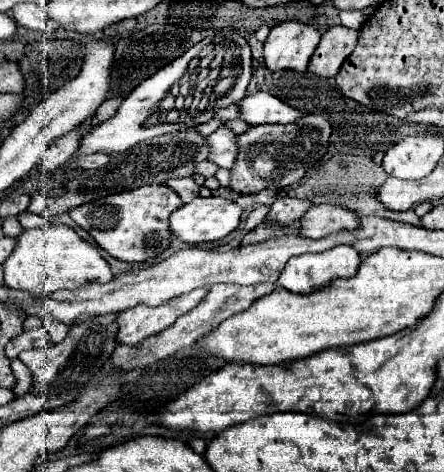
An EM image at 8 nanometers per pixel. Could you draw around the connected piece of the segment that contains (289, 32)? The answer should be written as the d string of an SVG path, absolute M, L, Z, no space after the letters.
M285 21L271 29L263 45L263 61L269 71L299 71L307 69L307 63L317 49L321 33L311 25L299 21Z

